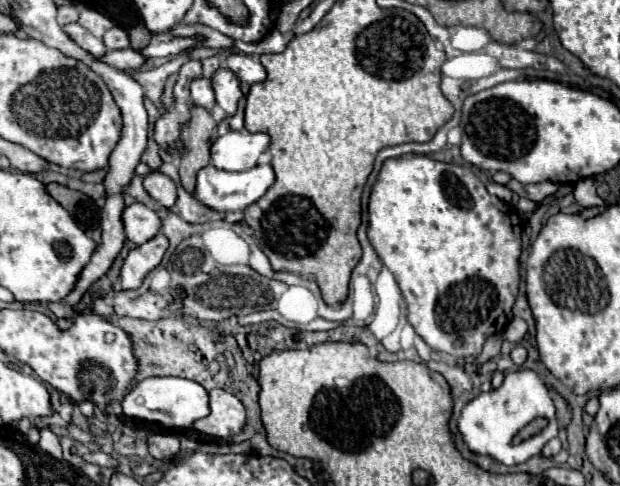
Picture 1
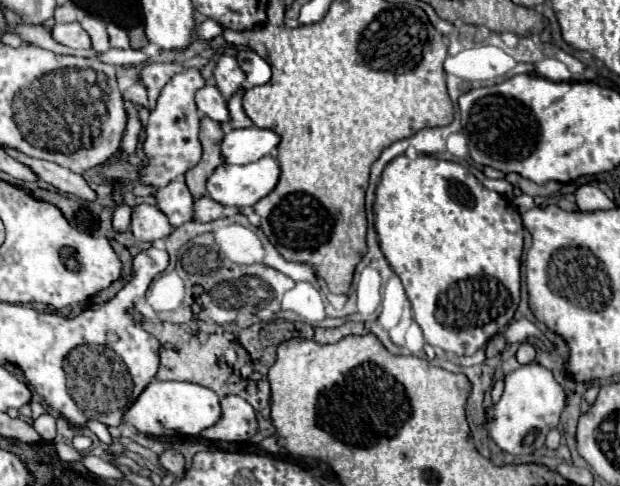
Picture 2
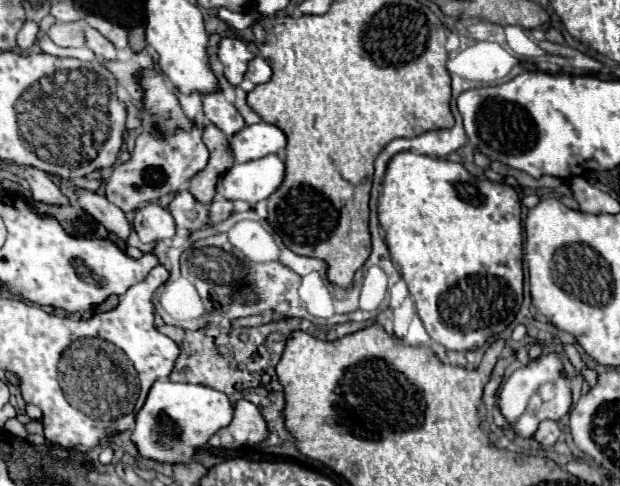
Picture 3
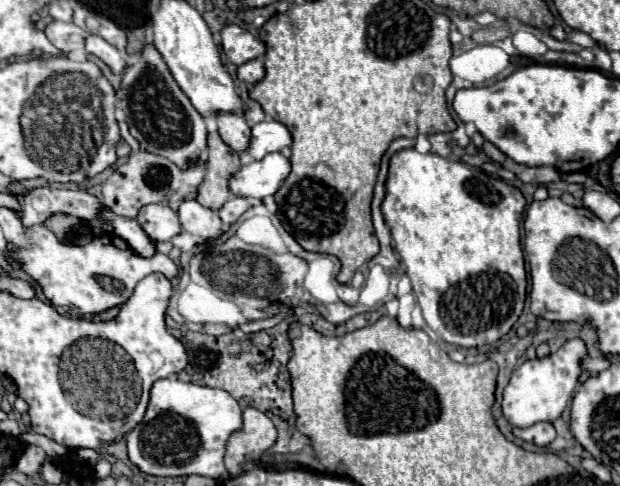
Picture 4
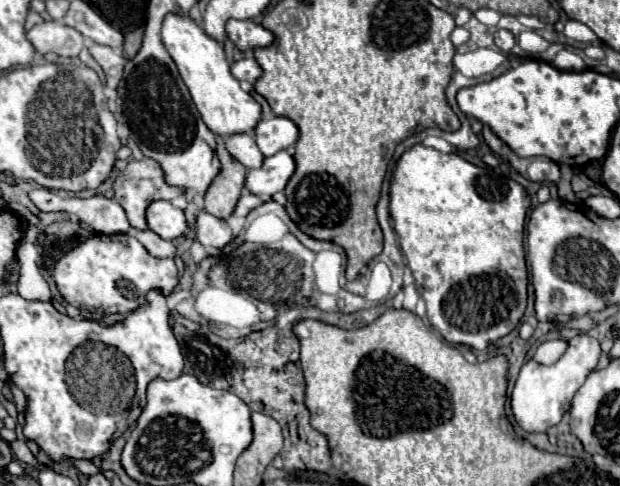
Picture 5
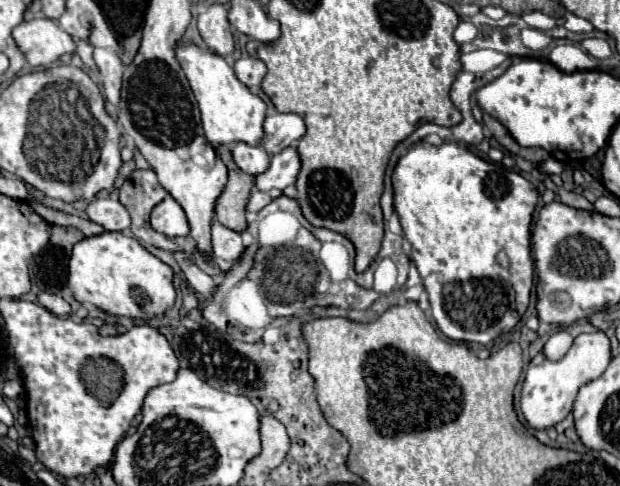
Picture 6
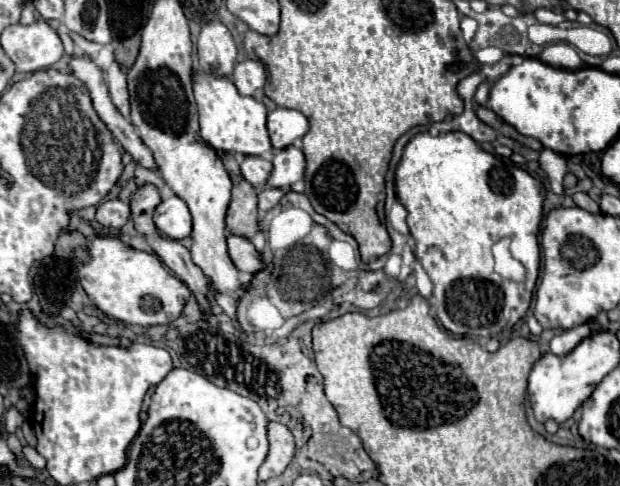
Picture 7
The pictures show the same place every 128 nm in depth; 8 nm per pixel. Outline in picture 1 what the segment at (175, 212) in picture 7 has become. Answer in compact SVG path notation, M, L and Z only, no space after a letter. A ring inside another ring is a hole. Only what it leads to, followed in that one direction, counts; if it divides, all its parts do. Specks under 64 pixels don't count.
M144 204L128 206L122 214L122 222L126 228L128 240L132 240L134 244L144 244L162 230L160 216Z

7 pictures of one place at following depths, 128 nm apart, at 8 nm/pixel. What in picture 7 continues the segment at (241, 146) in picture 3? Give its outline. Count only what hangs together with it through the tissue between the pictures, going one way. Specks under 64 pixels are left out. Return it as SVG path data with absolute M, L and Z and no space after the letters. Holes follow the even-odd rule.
M276 108L268 114L268 134L274 150L290 146L296 138L308 132L308 120L302 112L290 108Z

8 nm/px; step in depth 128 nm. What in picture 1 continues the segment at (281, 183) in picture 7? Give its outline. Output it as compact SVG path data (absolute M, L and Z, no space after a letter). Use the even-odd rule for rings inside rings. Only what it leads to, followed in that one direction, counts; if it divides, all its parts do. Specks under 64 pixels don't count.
M258 164L244 172L226 172L226 170L218 170L216 166L206 166L198 172L194 194L202 204L206 204L216 212L234 212L234 210L244 210L250 204L254 204L258 198L262 198L266 190L274 184L274 180L276 176L270 164Z

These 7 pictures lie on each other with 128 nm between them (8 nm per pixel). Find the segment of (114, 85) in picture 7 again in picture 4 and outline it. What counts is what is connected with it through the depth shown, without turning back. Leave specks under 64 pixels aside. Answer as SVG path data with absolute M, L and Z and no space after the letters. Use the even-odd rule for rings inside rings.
M90 34L86 38L86 52L94 54L104 64L108 64L114 74L122 74L122 70L124 70L124 58L122 58L122 54L112 44L108 44L106 40L102 40L100 36Z

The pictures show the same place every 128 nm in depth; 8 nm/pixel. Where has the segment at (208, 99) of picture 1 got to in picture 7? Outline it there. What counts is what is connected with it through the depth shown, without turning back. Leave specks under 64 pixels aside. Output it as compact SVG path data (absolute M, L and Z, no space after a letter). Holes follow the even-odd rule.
M246 156L240 162L242 168L242 176L244 180L248 180L254 188L266 188L266 182L272 174L272 162L260 156Z

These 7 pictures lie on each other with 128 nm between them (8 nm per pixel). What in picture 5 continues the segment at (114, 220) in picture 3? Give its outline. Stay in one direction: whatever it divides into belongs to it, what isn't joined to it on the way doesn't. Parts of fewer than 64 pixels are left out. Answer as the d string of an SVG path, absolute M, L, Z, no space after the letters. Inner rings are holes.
M130 228L128 234L132 234L134 238L138 238L138 240L144 244L144 248L146 248L152 256L156 256L156 258L176 258L176 254L178 254L174 242L168 242L168 240L156 236L152 230L140 232L140 230L136 230L136 228Z

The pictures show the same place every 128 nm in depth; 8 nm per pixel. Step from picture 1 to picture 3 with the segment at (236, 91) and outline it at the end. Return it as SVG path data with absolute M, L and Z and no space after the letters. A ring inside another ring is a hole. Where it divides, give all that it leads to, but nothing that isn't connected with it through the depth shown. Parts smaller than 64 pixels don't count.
M222 38L218 58L224 64L224 76L232 86L238 86L242 82L242 76L248 68L248 62L254 58L254 52L250 44L246 44L240 38Z

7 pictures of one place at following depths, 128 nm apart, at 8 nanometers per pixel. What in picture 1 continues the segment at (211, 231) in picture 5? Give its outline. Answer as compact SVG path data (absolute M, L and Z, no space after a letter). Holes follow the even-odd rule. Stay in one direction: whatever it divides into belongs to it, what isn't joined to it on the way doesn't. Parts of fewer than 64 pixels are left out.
M160 172L148 174L148 176L144 178L144 190L150 194L150 198L152 198L156 204L160 204L160 206L164 206L164 208L168 208L168 210L174 208L176 198L178 198L178 194L176 194L176 184L174 184L166 174L160 174Z

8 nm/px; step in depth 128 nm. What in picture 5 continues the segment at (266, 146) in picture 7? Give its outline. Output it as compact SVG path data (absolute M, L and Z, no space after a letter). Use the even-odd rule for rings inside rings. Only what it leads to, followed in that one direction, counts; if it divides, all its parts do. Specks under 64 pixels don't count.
M168 14L162 24L162 42L178 66L178 72L188 86L192 100L204 120L204 124L218 136L228 138L234 134L254 132L258 120L262 118L260 104L252 94L244 92L240 82L230 74L230 64L226 60L224 48L204 34L204 30L190 18Z

